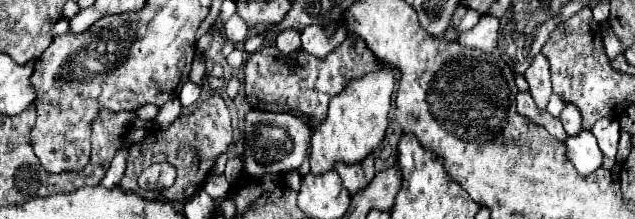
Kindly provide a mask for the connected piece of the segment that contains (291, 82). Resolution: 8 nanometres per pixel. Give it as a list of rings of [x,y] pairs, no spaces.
[[[350,34],[334,52],[326,58],[316,58],[308,52],[298,50],[298,56],[280,52],[280,58],[274,52],[258,50],[252,52],[244,64],[244,94],[248,104],[254,110],[274,110],[304,116],[310,128],[318,128],[328,114],[328,102],[332,96],[340,94],[344,86],[356,78],[362,78],[372,72],[380,72],[376,56],[368,50],[366,42]]]

